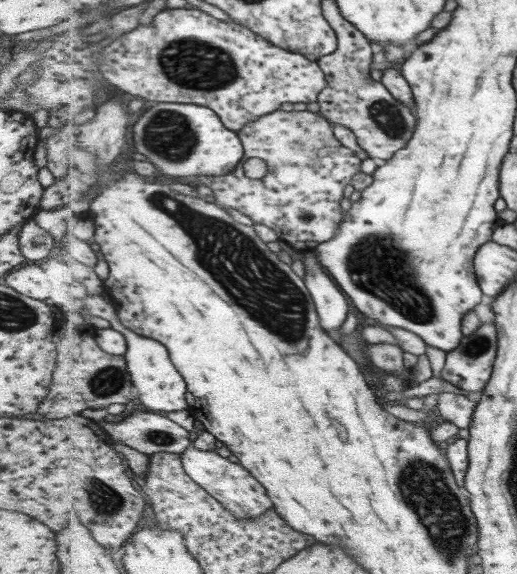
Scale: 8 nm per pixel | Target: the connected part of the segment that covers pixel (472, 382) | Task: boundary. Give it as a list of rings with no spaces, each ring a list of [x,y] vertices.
[[[486,322],[476,333],[465,335],[461,344],[448,352],[442,379],[466,392],[484,392],[497,361],[494,337],[494,323]]]

